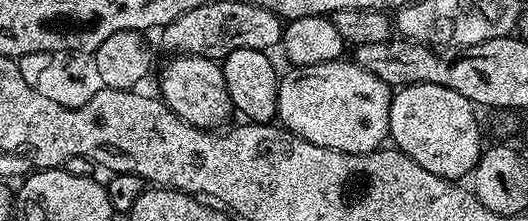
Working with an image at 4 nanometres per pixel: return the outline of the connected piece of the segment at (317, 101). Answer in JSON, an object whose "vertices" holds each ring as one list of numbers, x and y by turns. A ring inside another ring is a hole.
{"vertices":[[351,59,300,65,288,70,288,73,284,72,280,76,277,91,277,121,282,128,309,143,317,143,317,147,329,147,346,153,371,153,388,140,389,107,393,89,377,79,377,75,369,75,369,71,365,71]]}

